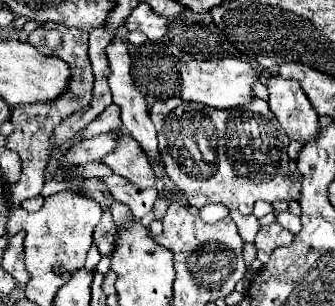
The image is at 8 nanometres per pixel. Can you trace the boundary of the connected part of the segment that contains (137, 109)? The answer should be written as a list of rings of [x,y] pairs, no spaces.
[[[115,37],[109,45],[107,45],[107,57],[109,57],[109,63],[111,63],[111,75],[109,75],[109,87],[111,87],[111,93],[113,93],[113,103],[121,109],[121,119],[123,119],[123,127],[125,131],[137,139],[137,143],[141,145],[141,149],[149,155],[149,159],[153,163],[159,163],[161,161],[161,155],[157,151],[157,137],[155,137],[155,127],[149,119],[149,113],[147,113],[147,103],[145,103],[145,97],[135,89],[133,85],[133,79],[129,75],[129,65],[131,65],[131,57],[127,53],[127,43],[119,37]]]

